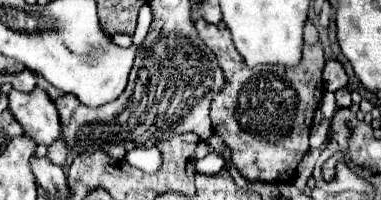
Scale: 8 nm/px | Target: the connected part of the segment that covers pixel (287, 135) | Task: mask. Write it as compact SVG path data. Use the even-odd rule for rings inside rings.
M194 18L196 30L208 48L216 54L224 70L226 86L214 98L210 108L212 128L232 150L232 164L238 172L254 182L292 182L296 166L308 152L308 134L312 116L324 96L322 44L304 44L302 62L294 68L284 66L256 66L248 68L232 44L228 28L208 24L204 18Z

